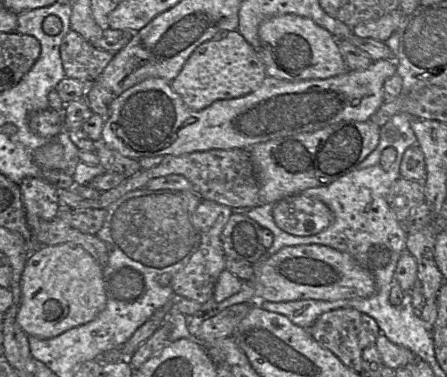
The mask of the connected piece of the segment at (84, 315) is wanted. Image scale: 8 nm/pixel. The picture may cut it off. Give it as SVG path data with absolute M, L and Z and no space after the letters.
M39 246L30 253L21 281L21 302L16 321L27 336L57 337L94 320L106 305L102 267L81 246Z

